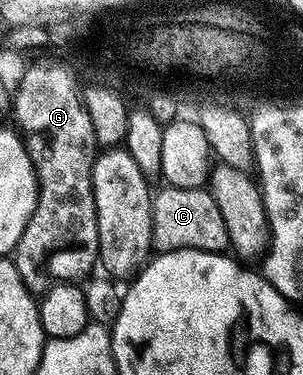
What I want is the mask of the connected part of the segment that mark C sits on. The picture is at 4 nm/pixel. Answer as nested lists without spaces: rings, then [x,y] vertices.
[[[165,185],[164,190],[156,190],[152,196],[152,244],[157,251],[166,250],[210,250],[224,252],[230,243],[226,224],[222,220],[222,212],[218,212],[218,204],[214,196],[204,188],[182,188]]]

